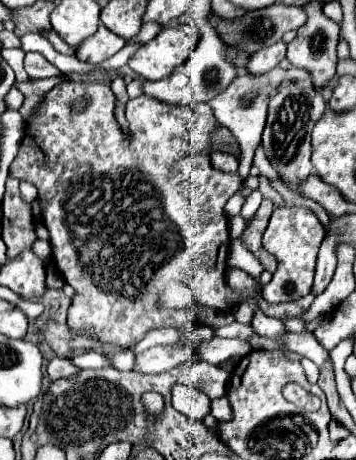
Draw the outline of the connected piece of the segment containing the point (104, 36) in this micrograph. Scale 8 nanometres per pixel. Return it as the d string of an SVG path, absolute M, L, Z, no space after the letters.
M101 25L95 35L81 43L81 47L75 51L75 57L83 63L103 63L105 59L113 57L123 45L125 39L121 39L119 35L111 33L105 25Z

